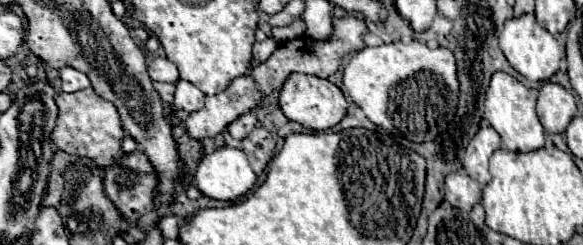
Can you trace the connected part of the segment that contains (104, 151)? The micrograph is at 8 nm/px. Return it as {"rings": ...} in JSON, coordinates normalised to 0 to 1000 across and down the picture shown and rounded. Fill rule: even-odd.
{"rings":[[[148,359],[141,376],[127,376],[127,384],[113,384],[103,376],[96,392],[96,424],[99,424],[99,498],[96,522],[89,539],[89,580],[96,588],[99,612],[127,629],[127,637],[148,637],[154,653],[161,653],[161,669],[168,686],[189,686],[202,661],[202,645],[209,637],[209,563],[213,563],[213,531],[206,506],[206,473],[202,449],[196,441],[192,416],[178,408],[175,392],[168,392],[161,376],[161,359]]]}

